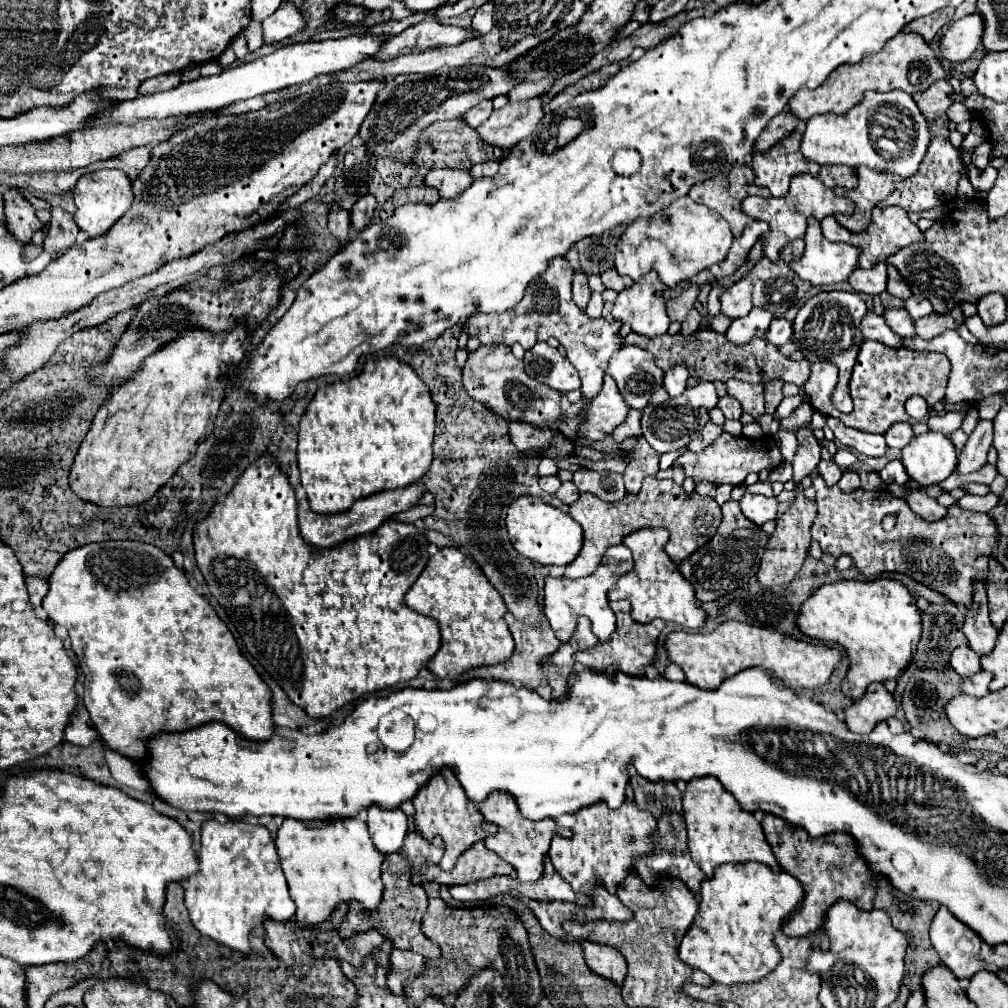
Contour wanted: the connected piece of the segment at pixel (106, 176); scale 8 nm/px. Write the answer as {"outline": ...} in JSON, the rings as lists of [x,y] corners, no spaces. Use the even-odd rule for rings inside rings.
{"outline":[[[104,169],[104,171],[94,171],[86,173],[78,179],[76,187],[72,189],[72,195],[76,199],[76,213],[74,219],[80,229],[84,229],[90,237],[98,237],[108,231],[132,205],[134,201],[134,191],[132,191],[132,181],[130,177],[120,171],[120,169]]]}

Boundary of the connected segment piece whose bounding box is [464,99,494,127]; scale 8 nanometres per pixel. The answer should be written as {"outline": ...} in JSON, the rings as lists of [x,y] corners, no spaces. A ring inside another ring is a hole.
{"outline":[[[486,99],[484,103],[478,103],[478,105],[472,107],[470,111],[466,111],[466,113],[464,113],[464,119],[466,119],[466,123],[468,123],[470,127],[478,127],[480,123],[484,123],[484,121],[490,117],[492,109],[494,109],[492,99]]]}

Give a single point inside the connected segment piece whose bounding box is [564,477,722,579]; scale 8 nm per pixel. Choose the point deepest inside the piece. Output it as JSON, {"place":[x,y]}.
{"place":[692,519]}

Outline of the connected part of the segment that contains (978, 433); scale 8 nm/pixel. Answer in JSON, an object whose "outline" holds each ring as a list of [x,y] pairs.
{"outline":[[[980,419],[976,429],[970,433],[968,443],[964,445],[964,451],[960,451],[956,473],[968,475],[984,467],[990,445],[992,445],[992,421]]]}

